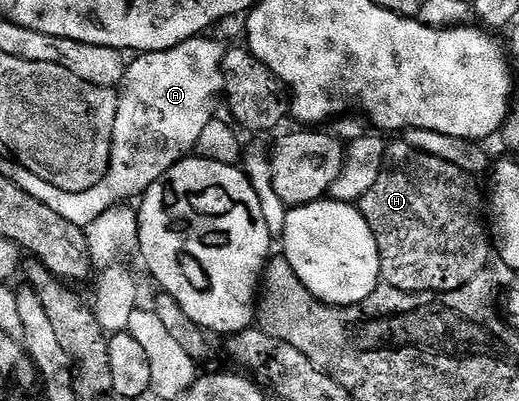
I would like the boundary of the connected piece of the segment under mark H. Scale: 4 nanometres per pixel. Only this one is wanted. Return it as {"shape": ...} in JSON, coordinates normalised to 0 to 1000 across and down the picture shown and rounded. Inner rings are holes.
{"shape":[[[778,347],[767,352],[753,349],[744,364],[740,387],[740,416],[732,426],[732,446],[724,446],[724,459],[709,474],[709,486],[701,486],[694,504],[694,519],[709,566],[717,566],[717,586],[724,596],[724,616],[732,636],[732,666],[736,668],[734,698],[742,708],[763,716],[780,731],[861,731],[879,726],[886,716],[900,711],[917,686],[925,686],[938,668],[944,641],[948,651],[948,603],[940,579],[940,551],[933,539],[933,481],[921,474],[921,461],[911,439],[886,416],[871,416],[871,406],[855,406],[855,397],[840,397],[840,387],[817,387],[817,377],[802,377]]]}

